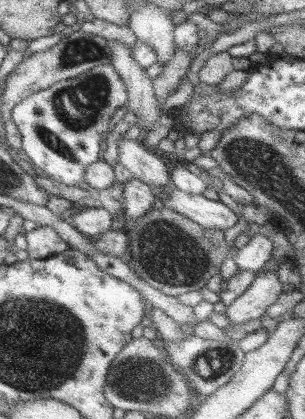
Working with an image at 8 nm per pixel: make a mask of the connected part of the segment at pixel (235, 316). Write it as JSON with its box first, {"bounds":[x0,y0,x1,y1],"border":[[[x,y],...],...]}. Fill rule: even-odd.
{"bounds":[225,255,285,325],"border":[[[281,255],[279,257],[280,260],[277,260],[277,265],[273,270],[267,270],[265,274],[256,276],[247,290],[227,305],[225,314],[233,325],[243,324],[263,316],[267,308],[279,298],[283,289],[281,289],[282,284],[277,276],[277,270],[278,264],[285,260],[285,257]]]}

